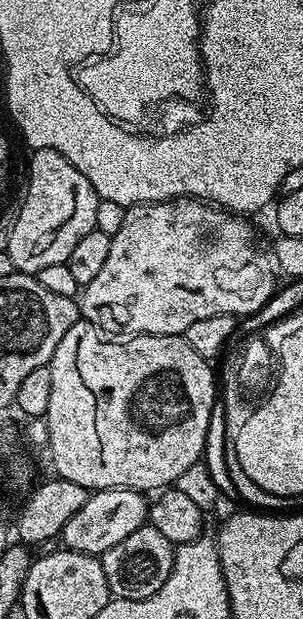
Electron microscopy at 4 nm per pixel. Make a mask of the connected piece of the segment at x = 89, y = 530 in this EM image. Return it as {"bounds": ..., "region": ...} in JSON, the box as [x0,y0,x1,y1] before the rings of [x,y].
{"bounds":[62,488,149,556],"region":[[[114,488],[113,490],[98,490],[89,493],[86,504],[70,516],[64,525],[62,542],[65,547],[74,552],[102,556],[114,544],[122,544],[130,532],[138,532],[148,522],[149,499],[139,490]]]}

